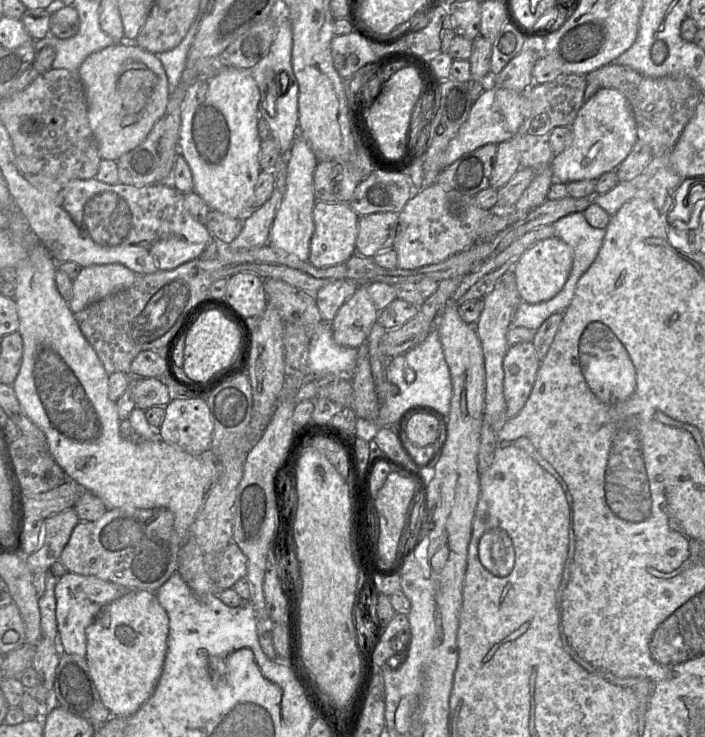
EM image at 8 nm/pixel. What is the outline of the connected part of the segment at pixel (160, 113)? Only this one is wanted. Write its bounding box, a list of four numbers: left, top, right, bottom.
[78,41,170,161]

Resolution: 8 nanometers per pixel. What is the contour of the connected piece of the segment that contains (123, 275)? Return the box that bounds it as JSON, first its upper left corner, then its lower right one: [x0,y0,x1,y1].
[69,263,136,313]

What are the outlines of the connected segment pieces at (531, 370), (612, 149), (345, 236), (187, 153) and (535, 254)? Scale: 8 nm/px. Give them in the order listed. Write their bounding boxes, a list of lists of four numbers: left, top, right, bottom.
[[503,342,540,418],[552,88,638,184],[308,201,359,268],[179,67,260,219],[513,237,573,304]]

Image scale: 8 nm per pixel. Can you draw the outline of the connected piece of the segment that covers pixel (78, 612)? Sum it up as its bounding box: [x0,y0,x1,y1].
[55,572,129,657]

